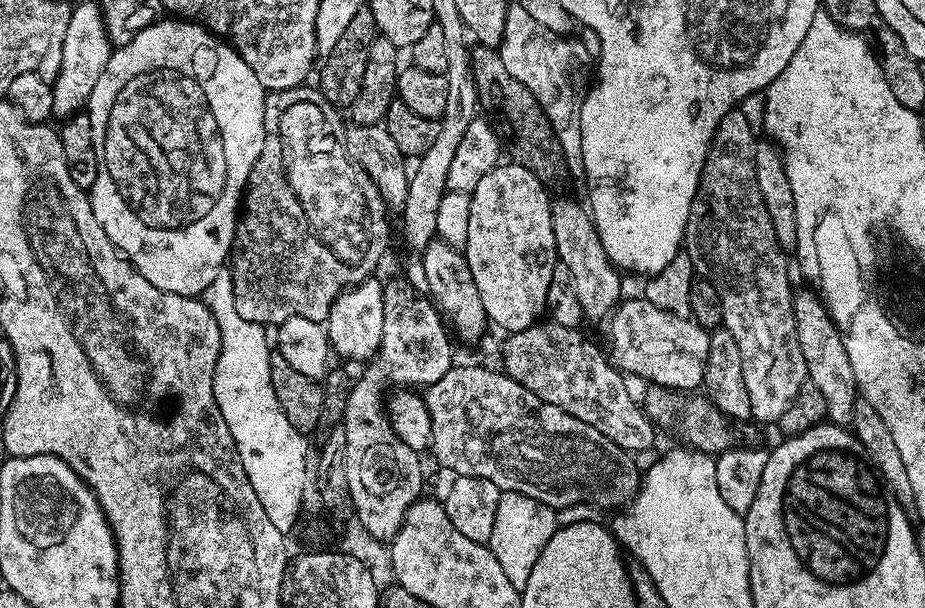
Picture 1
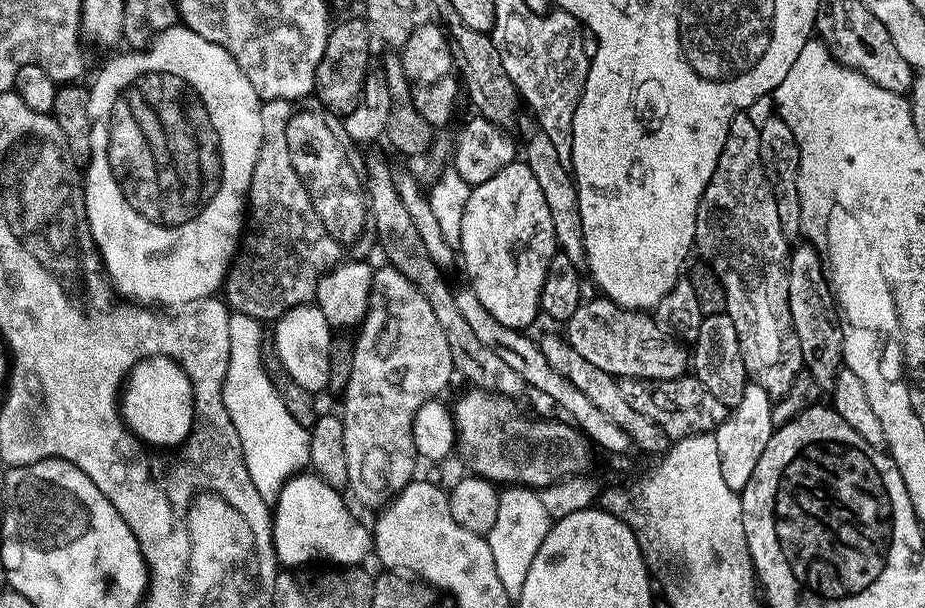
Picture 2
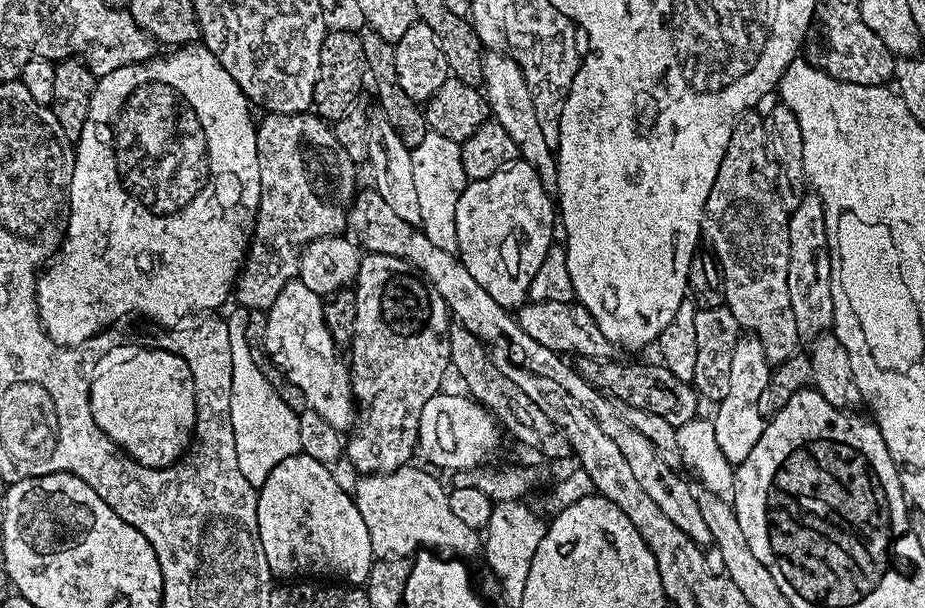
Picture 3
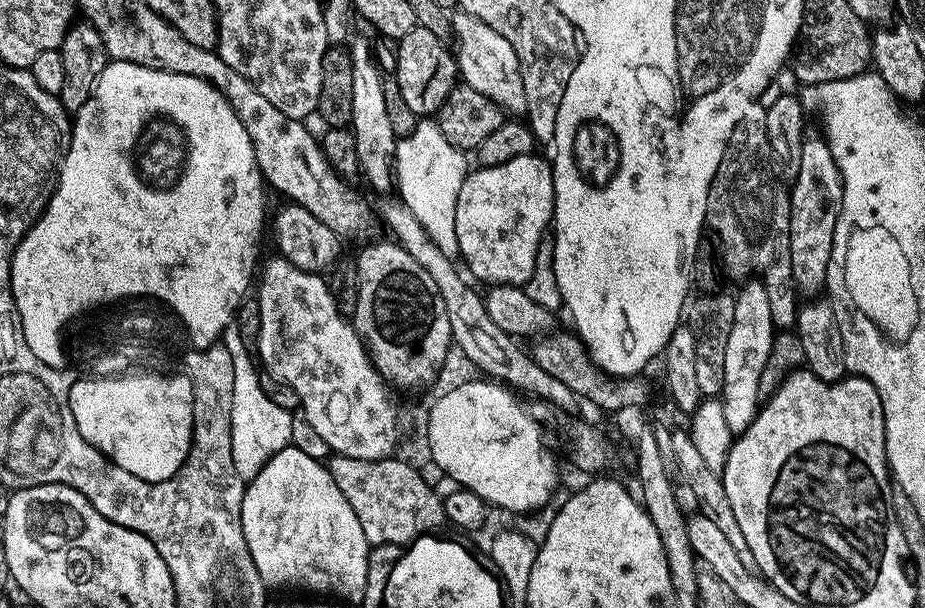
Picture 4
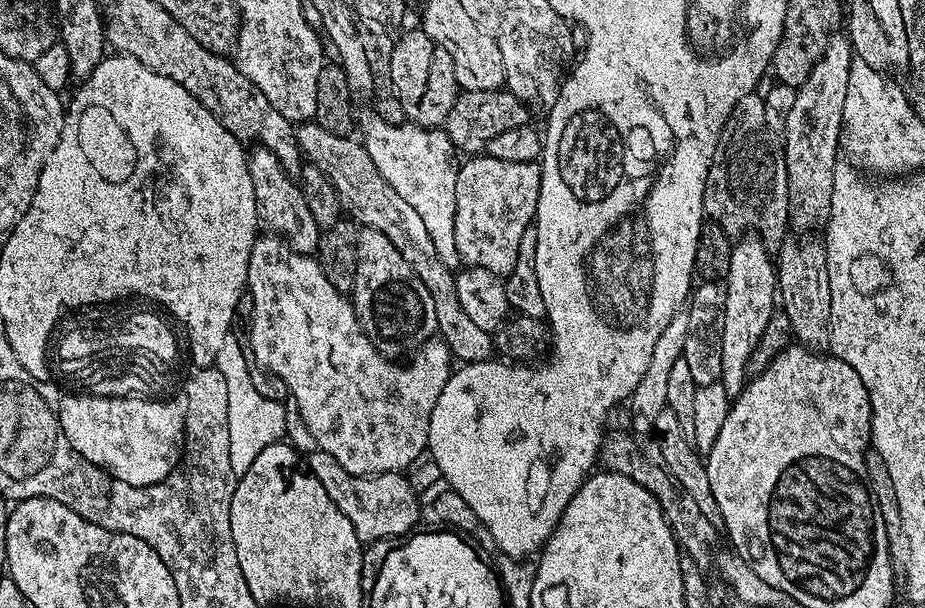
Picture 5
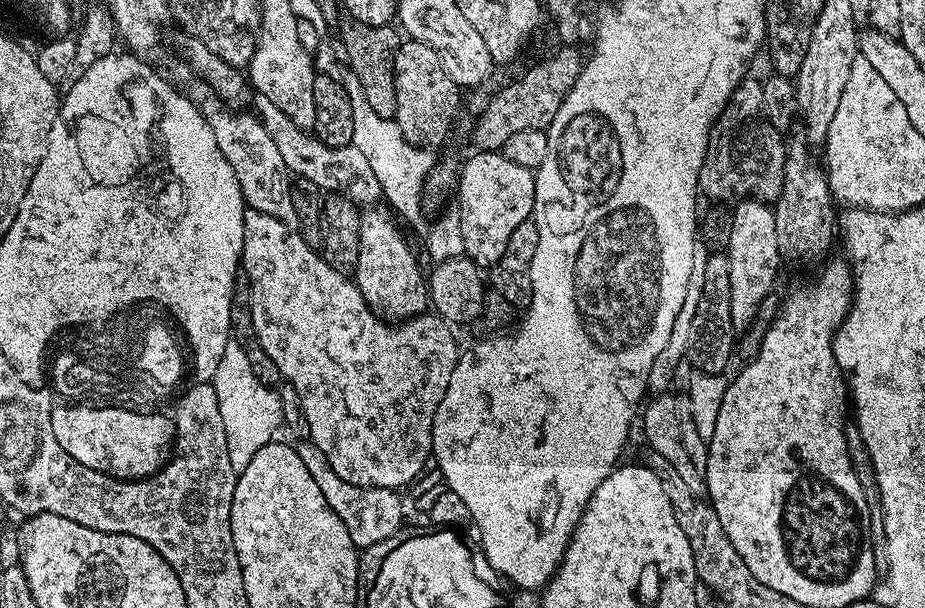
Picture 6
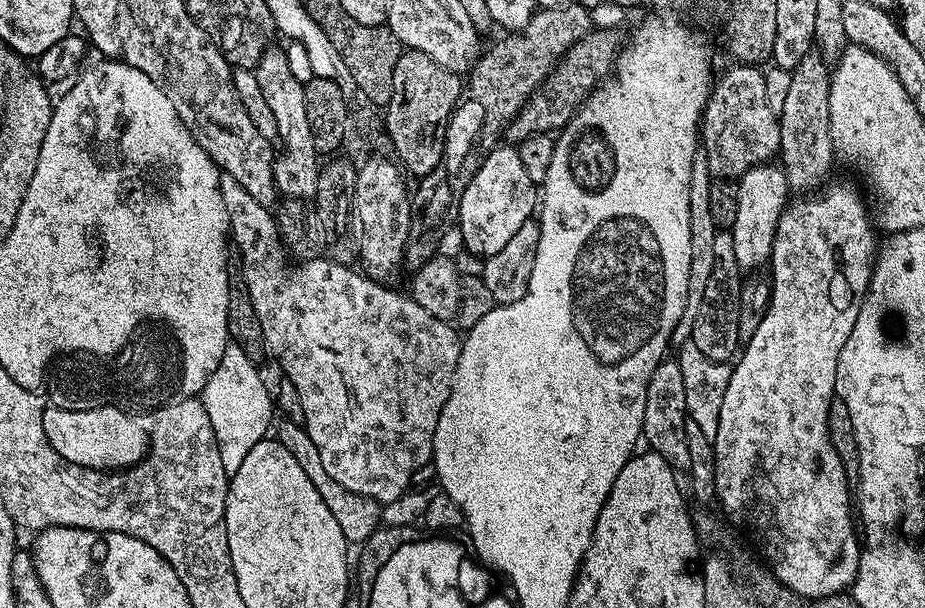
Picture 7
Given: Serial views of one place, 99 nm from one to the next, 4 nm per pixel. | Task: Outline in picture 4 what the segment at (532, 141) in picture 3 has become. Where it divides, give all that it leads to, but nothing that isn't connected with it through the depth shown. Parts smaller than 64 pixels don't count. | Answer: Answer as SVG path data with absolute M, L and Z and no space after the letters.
M457 11L455 15L450 20L450 32L453 37L456 35L454 55L459 79L478 90L478 94L486 94L486 98L493 100L505 113L523 117L526 113L526 86L522 86L520 63L518 54L514 54L514 46L510 46L498 30L490 30L486 22L470 13Z

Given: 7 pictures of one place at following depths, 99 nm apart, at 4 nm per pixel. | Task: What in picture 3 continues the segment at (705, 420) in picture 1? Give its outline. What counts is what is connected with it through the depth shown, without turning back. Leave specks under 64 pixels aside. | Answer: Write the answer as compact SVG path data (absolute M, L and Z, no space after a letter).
M579 356L574 367L580 376L603 392L606 396L618 401L621 405L646 409L657 414L670 425L680 428L698 415L699 395L695 387L686 380L675 378L663 364L622 364L615 360L601 360L599 357Z

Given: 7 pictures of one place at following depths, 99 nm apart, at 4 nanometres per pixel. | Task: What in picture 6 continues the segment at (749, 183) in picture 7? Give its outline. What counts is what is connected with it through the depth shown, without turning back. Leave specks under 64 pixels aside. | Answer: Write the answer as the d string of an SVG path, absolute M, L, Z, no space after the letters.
M749 198L739 201L731 211L733 230L726 249L730 266L730 318L733 329L743 330L752 326L760 304L773 291L782 250L778 246L776 213L771 203Z

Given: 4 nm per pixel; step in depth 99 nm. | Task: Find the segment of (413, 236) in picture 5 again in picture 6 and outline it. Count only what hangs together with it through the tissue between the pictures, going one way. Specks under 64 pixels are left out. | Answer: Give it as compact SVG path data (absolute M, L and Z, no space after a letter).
M257 95L255 99L255 111L266 126L266 134L274 138L274 146L278 146L282 162L286 162L293 177L310 179L325 193L342 196L357 206L372 206L381 199L380 183L378 178L374 178L374 169L362 150L355 148L352 143L337 148L326 146L311 131L299 128L293 120L286 118L286 114L282 114L282 110L278 110L270 98Z

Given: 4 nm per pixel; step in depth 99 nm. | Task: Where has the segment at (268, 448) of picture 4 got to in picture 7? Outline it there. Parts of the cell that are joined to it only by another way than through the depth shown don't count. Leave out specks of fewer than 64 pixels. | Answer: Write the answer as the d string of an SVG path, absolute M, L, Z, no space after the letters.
M229 342L226 350L222 350L222 358L216 369L206 382L202 399L206 406L206 414L210 414L210 422L214 426L214 438L218 442L218 450L222 454L222 466L231 474L242 466L246 454L258 446L269 435L268 427L272 424L274 396L264 385L260 377L257 361L246 358L246 350L242 346Z

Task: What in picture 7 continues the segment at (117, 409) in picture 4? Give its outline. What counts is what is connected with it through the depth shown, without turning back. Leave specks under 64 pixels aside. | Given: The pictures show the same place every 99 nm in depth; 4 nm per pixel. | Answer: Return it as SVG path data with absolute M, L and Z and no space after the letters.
M45 407L44 433L49 446L62 454L66 462L74 462L83 468L133 468L150 452L150 437L140 432L132 420L124 420L120 412L56 412L56 408Z

